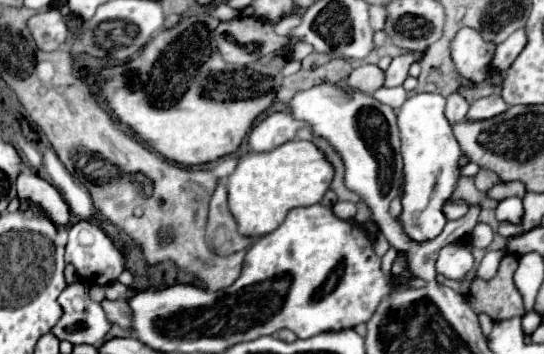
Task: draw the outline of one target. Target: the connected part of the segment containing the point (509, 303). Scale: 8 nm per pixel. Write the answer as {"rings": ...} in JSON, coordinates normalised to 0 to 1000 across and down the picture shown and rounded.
{"rings":[[[934,715],[919,737],[919,760],[912,782],[901,794],[871,788],[857,850],[871,873],[871,884],[893,884],[904,895],[904,907],[941,901],[945,890],[960,895],[963,879],[961,845],[941,794],[945,777],[945,720]]]}

